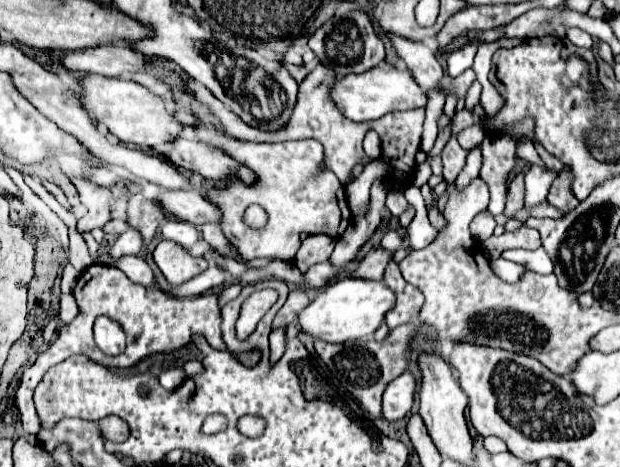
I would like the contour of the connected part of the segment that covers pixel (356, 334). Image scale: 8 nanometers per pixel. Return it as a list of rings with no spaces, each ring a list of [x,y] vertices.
[[[344,277],[334,285],[328,285],[318,297],[300,313],[302,331],[316,335],[328,343],[346,343],[354,339],[368,339],[380,327],[382,319],[396,305],[396,295],[382,281]]]

